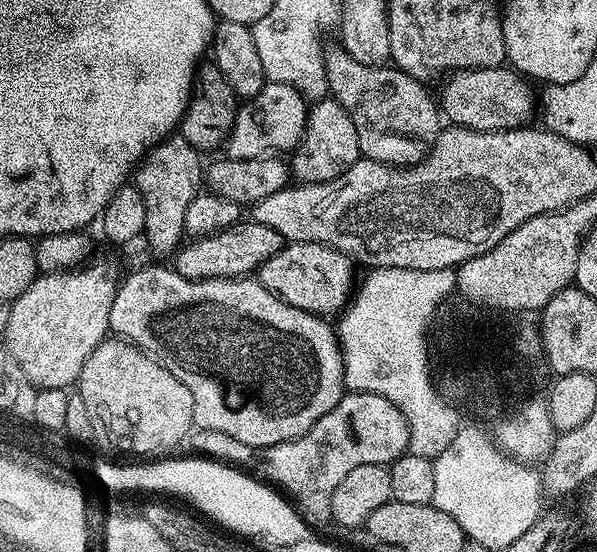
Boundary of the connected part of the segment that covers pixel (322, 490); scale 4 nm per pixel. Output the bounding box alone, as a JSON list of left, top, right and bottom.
[260,391,409,529]

